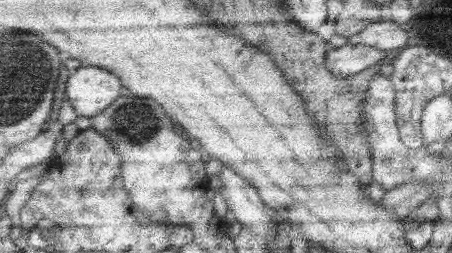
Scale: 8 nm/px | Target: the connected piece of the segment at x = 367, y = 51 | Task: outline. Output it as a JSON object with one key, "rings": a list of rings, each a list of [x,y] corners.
{"rings":[[[347,43],[341,49],[329,49],[327,57],[327,67],[337,75],[337,77],[351,77],[359,79],[363,71],[369,67],[375,67],[377,63],[387,63],[393,55],[379,51],[369,45],[351,45]]]}

